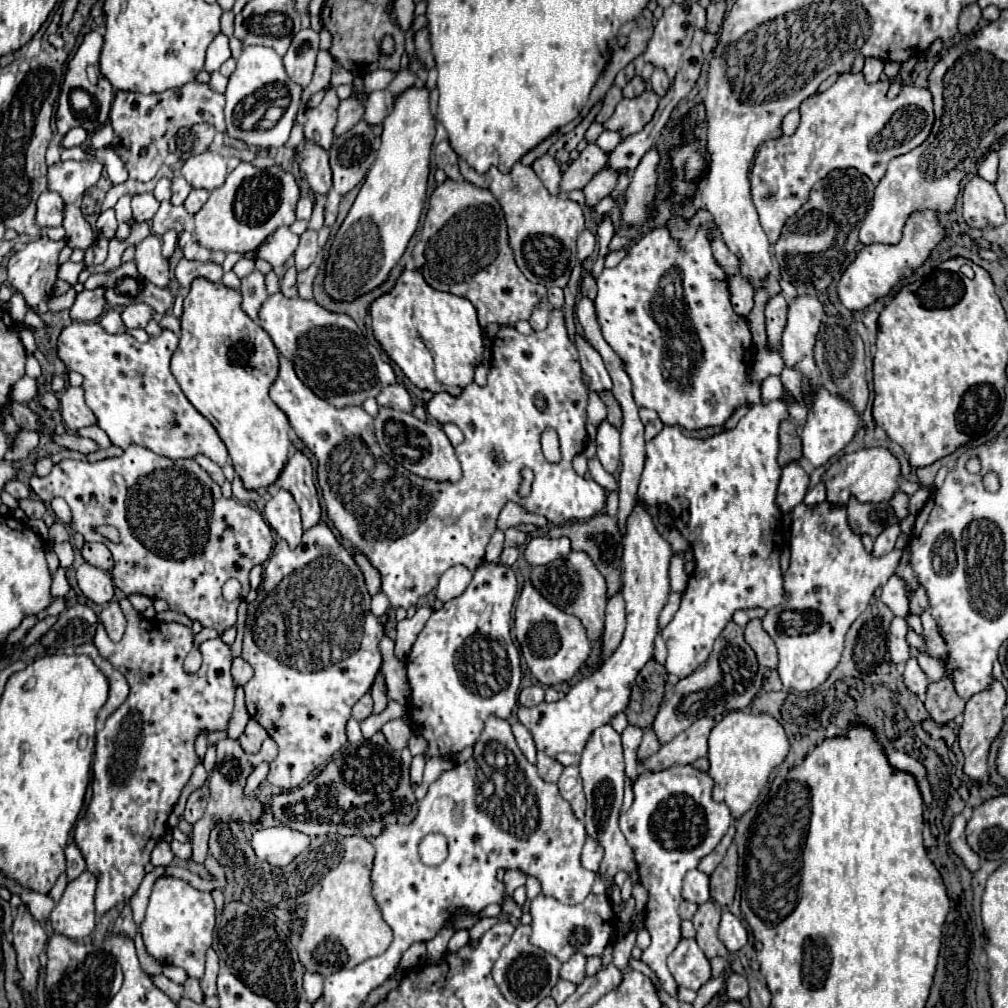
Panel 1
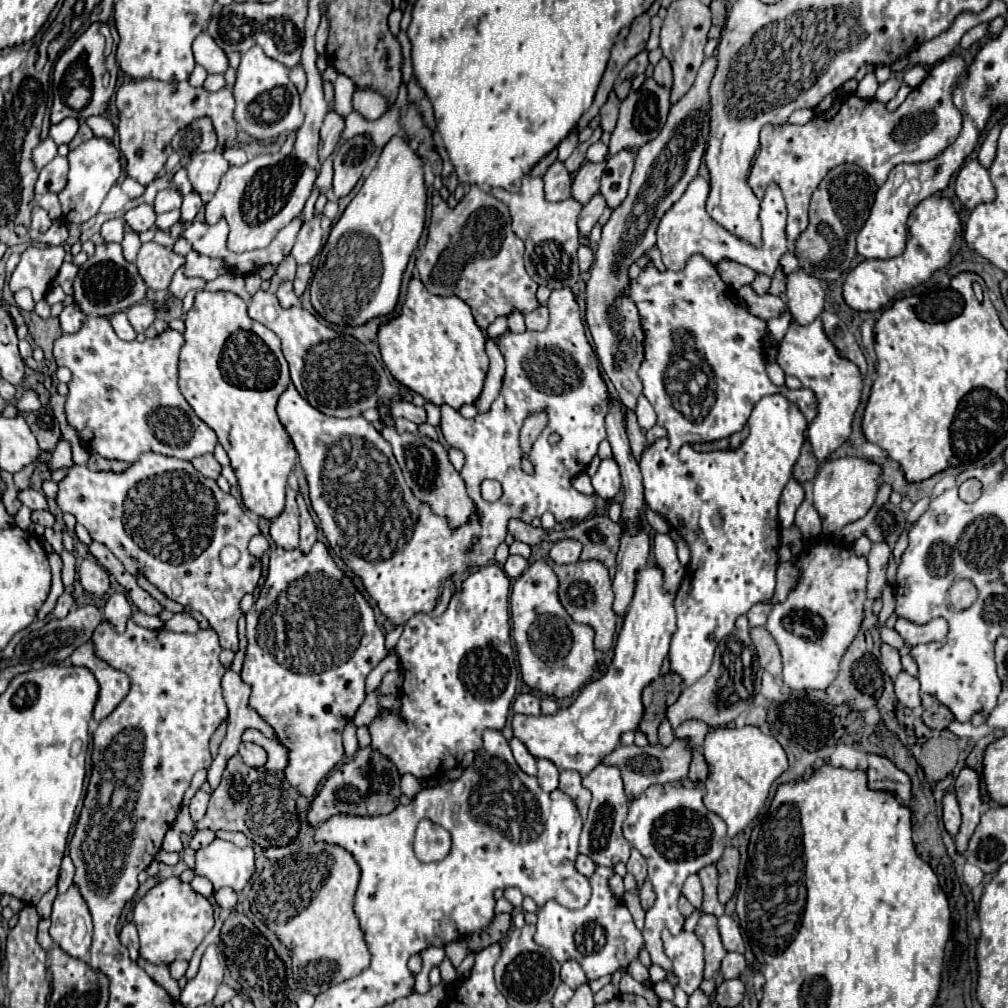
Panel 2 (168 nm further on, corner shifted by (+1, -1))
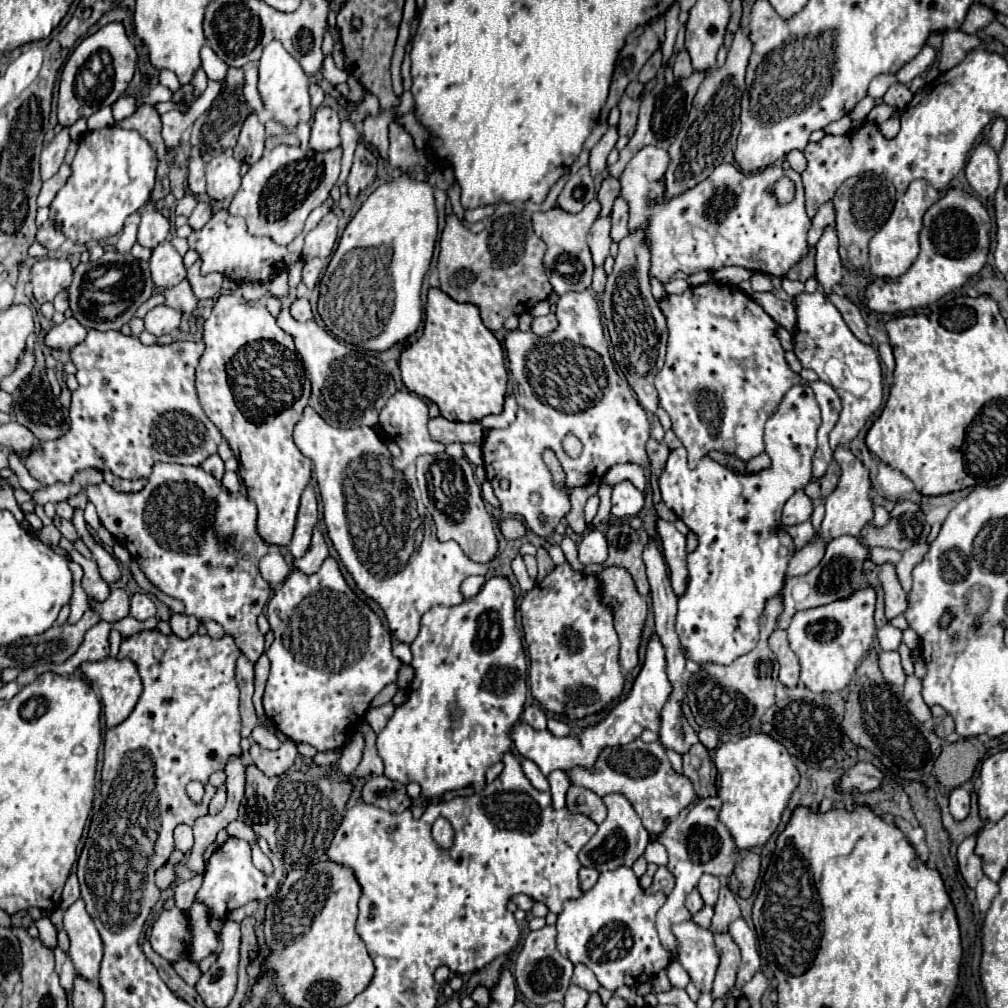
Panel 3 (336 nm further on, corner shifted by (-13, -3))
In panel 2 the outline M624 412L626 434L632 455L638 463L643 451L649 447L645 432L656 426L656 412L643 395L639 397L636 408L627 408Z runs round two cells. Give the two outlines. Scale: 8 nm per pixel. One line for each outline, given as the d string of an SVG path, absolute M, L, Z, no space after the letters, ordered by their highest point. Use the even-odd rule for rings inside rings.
M641 395L637 402L636 408L633 408L638 418L639 427L643 431L650 430L656 426L656 412L653 406L649 403L649 400L645 396Z
M625 409L625 428L629 440L630 448L635 461L640 462L640 458L649 444L646 440L646 433L639 427L638 418L633 409Z

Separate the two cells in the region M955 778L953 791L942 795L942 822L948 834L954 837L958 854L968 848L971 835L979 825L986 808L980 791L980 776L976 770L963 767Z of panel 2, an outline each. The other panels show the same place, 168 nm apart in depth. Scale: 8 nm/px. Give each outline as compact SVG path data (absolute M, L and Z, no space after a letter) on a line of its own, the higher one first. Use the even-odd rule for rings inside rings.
M963 767L958 775L954 781L953 791L959 802L962 821L958 832L954 835L954 842L958 854L963 855L967 851L975 827L979 825L980 817L986 808L986 802L981 798L980 776L976 770Z
M947 791L942 795L942 807L942 822L948 834L954 837L962 821L961 809L954 791Z

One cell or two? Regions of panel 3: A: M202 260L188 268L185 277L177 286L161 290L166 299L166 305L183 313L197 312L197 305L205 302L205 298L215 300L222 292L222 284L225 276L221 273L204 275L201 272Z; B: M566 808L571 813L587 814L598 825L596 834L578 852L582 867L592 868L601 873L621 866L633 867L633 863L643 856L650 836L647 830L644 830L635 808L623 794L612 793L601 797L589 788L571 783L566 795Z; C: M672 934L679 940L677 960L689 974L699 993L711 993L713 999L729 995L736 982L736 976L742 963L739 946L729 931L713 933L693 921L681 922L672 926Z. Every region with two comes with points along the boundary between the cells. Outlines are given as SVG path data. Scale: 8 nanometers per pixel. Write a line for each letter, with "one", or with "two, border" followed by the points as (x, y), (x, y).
A: two, border (185, 277), (188, 279), (194, 295), (201, 302)
B: two, border (603, 797), (602, 801), (606, 808), (606, 815), (597, 824)
C: two, border (714, 933), (713, 941), (718, 952), (719, 963), (712, 979), (710, 992)

